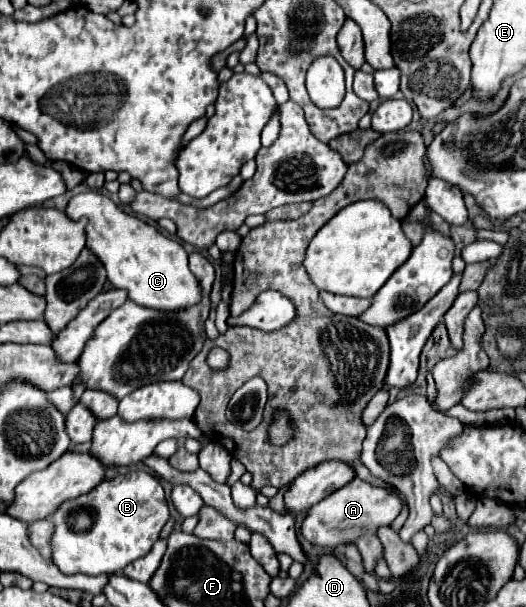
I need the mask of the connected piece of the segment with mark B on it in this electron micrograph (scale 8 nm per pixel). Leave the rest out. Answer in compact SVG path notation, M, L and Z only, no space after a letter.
M128 471L106 479L100 487L64 501L52 515L52 561L62 573L122 573L134 559L146 555L168 521L168 503L158 479L146 471Z

